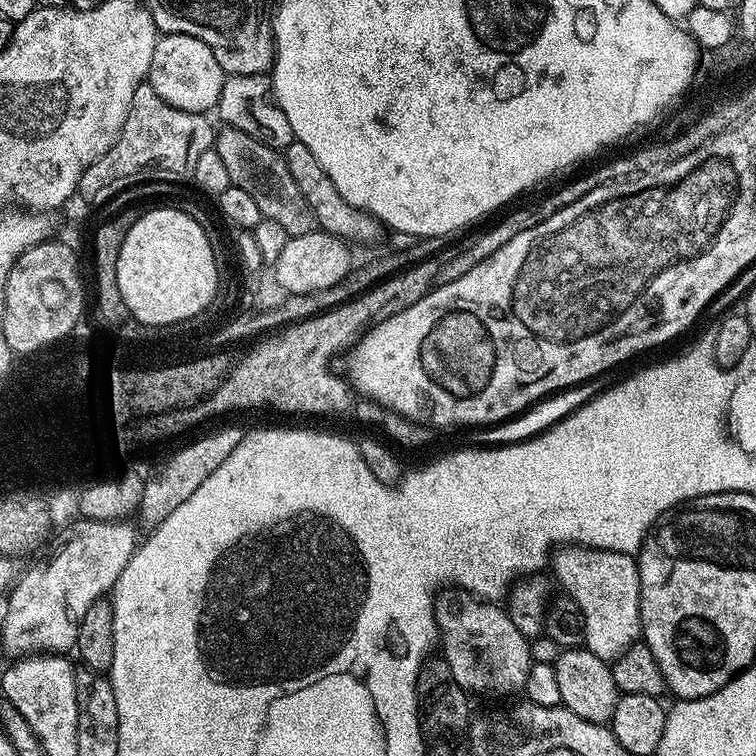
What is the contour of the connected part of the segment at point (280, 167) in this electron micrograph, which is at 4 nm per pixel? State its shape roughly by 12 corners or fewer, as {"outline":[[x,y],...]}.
{"outline":[[227,126],[215,150],[233,185],[289,237],[317,231],[283,155]]}

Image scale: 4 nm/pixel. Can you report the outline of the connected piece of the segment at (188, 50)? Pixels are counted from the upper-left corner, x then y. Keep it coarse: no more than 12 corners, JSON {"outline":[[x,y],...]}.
{"outline":[[161,35],[147,83],[187,112],[214,104],[214,61],[197,36]]}

